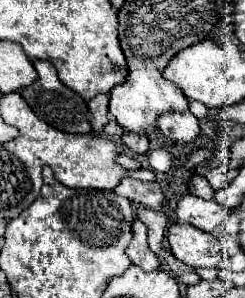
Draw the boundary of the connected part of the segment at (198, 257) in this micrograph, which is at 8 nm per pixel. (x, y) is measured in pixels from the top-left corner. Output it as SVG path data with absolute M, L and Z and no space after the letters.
M175 222L167 230L167 242L177 260L191 268L217 268L221 262L221 244L215 234Z

